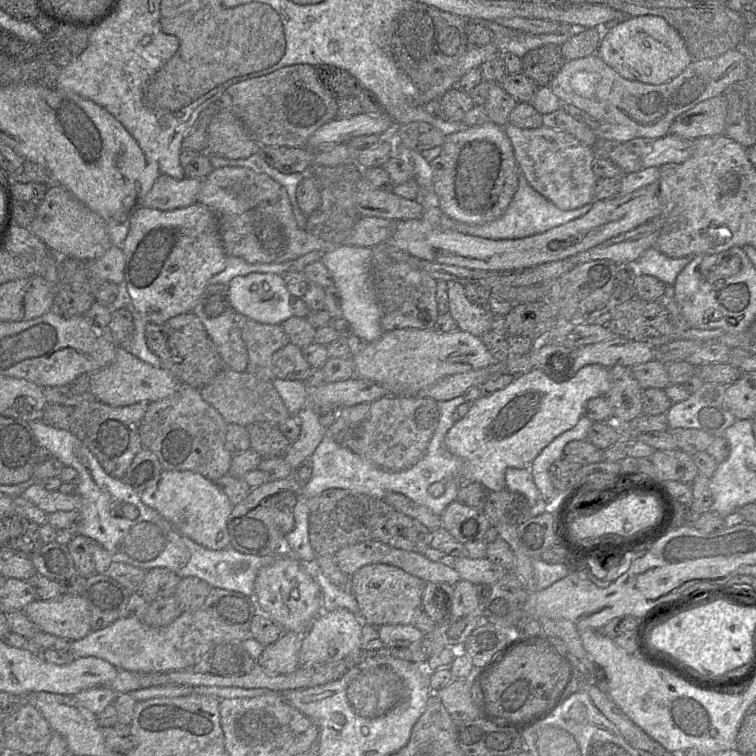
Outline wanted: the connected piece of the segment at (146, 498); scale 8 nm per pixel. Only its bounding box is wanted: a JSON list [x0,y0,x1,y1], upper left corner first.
[140,470,232,550]

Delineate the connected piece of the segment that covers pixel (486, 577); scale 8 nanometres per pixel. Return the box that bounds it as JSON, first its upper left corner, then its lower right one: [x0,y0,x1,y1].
[455,557,507,585]

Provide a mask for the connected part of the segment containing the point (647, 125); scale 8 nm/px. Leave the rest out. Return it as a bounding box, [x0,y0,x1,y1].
[549,49,747,141]

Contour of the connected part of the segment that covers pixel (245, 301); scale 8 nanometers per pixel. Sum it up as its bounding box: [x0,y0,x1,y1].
[228,273,292,324]

